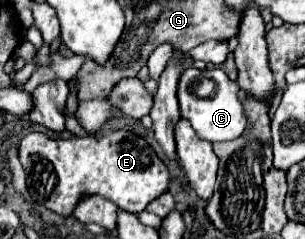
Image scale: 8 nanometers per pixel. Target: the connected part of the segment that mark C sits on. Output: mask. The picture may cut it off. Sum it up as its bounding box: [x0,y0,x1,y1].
[179,66,247,142]

